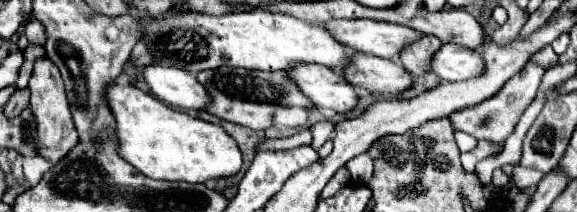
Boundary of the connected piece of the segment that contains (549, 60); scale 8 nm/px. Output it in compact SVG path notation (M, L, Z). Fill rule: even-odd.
M547 47L547 49L541 49L535 57L531 57L531 61L535 61L535 63L543 65L545 69L551 69L551 67L555 67L555 65L557 65L559 57L555 55L555 51L553 51L551 47Z

